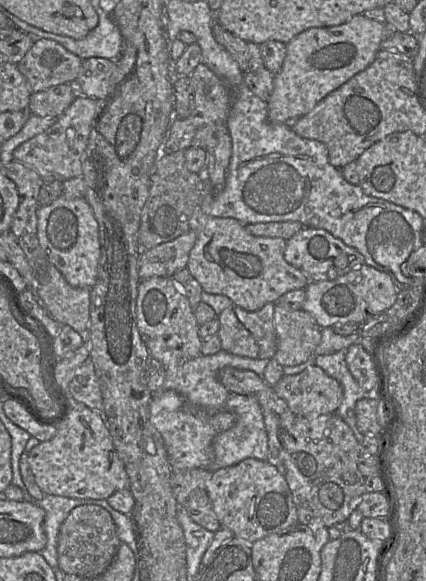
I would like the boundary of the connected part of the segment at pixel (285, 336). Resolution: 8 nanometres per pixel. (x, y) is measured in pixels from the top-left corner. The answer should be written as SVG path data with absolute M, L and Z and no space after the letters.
M274 303L274 327L277 337L275 359L284 366L304 363L315 352L322 328L304 309L292 310Z

